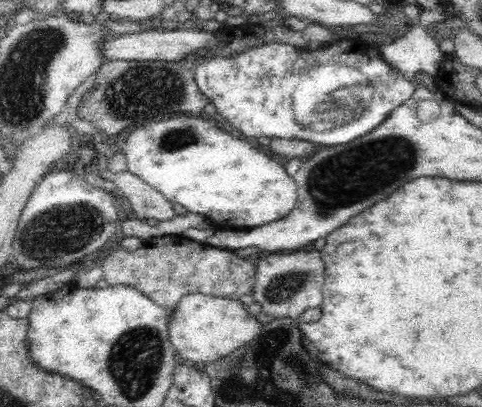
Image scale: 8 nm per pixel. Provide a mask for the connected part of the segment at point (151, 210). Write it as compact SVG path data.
M109 171L107 174L103 173L103 178L115 183L116 193L127 197L132 209L131 217L141 222L157 219L157 222L162 223L163 220L169 220L175 216L172 202L167 200L165 195L129 171L116 174Z

